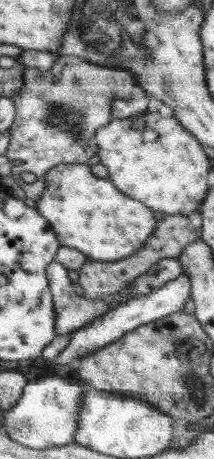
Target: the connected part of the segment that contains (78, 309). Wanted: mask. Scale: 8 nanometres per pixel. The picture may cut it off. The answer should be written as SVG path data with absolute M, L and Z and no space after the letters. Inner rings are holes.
M51 262L47 266L47 278L49 289L55 307L55 333L69 334L85 324L91 322L97 316L111 310L113 304L105 301L86 301L79 297L68 278L68 269Z

